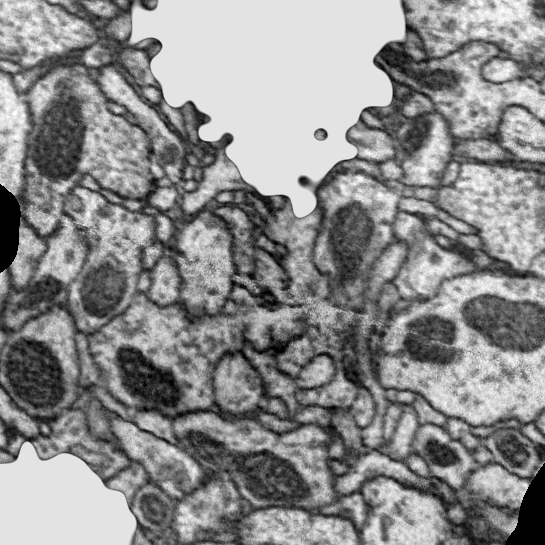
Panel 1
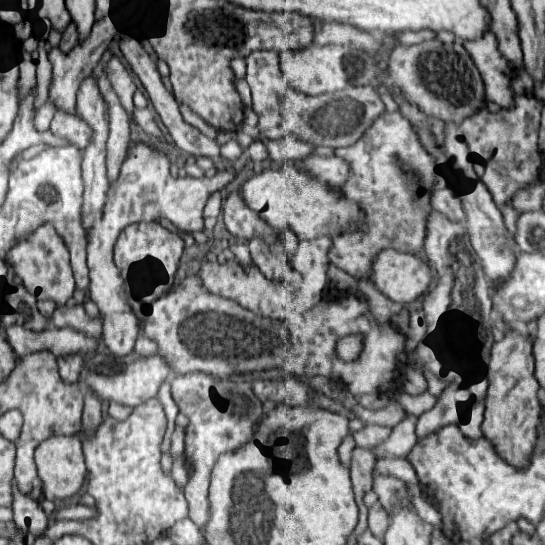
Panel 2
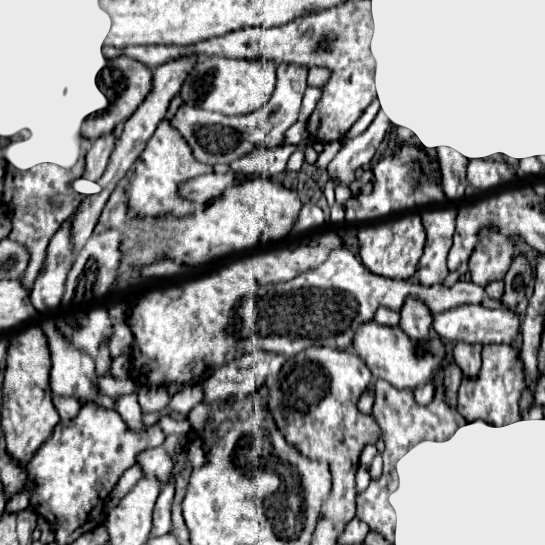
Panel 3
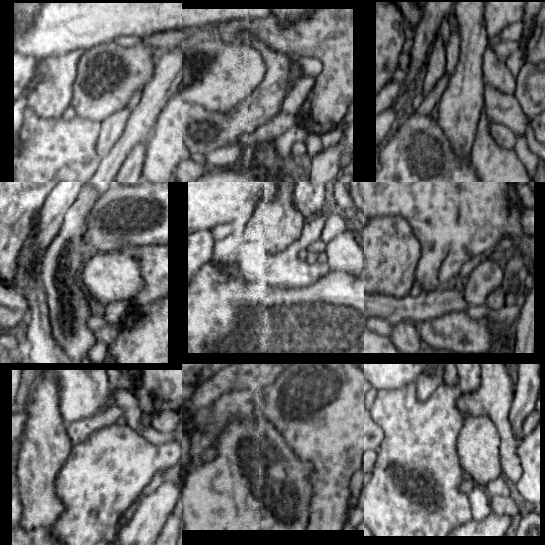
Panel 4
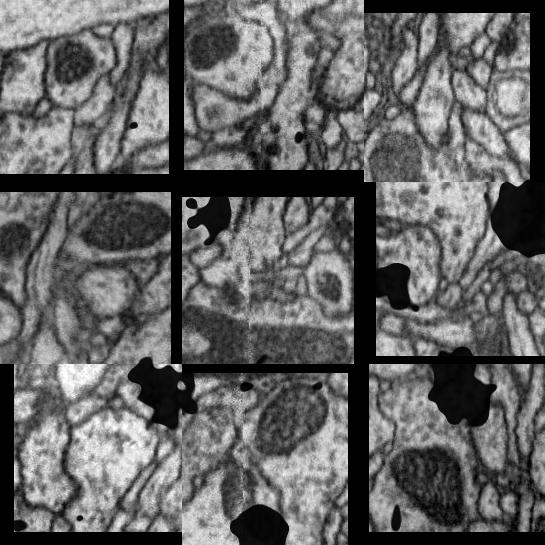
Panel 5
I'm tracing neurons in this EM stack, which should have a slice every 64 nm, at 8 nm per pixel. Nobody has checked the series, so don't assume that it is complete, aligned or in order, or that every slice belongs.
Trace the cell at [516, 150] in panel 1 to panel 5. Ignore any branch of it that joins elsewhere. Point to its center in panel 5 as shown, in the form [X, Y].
[489, 435]

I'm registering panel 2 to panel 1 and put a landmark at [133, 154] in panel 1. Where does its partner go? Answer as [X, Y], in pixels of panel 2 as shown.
[202, 103]

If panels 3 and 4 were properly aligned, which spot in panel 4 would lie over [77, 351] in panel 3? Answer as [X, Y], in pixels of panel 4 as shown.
[93, 375]

